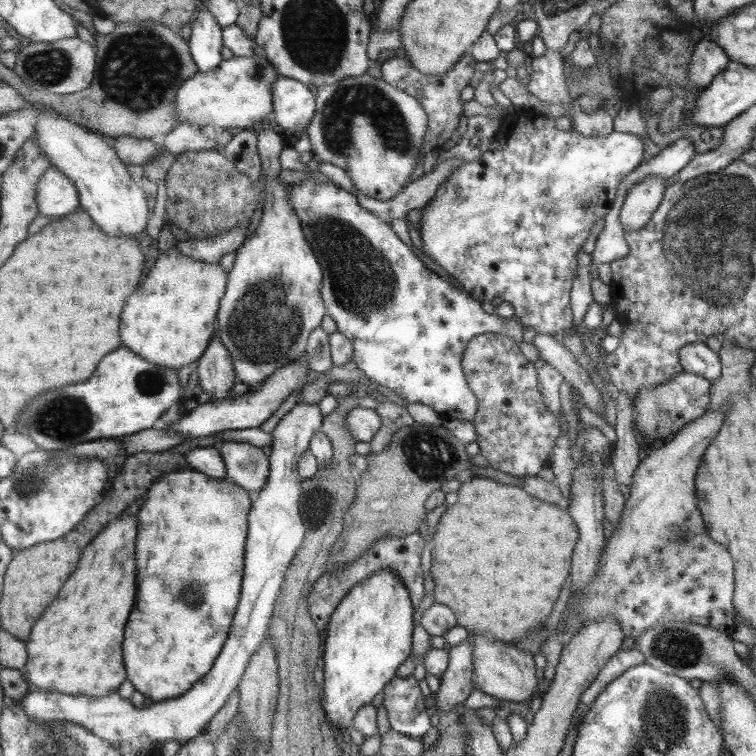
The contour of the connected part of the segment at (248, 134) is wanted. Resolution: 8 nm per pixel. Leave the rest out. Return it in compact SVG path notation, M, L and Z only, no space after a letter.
M243 129L234 131L231 140L220 150L221 154L254 184L257 184L257 178L262 172L256 144L257 137L254 129Z

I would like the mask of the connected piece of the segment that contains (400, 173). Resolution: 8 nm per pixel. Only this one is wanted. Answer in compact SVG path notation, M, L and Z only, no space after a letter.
M374 72L344 78L337 83L323 85L314 91L316 112L305 134L310 142L310 152L321 163L329 162L349 176L356 190L375 200L389 200L396 196L408 180L427 132L428 115L420 101L405 91L386 83Z

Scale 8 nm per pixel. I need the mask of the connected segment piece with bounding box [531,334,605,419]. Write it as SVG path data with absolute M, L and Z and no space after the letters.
M536 334L531 344L538 350L539 358L555 368L571 389L580 392L582 404L605 419L598 389L592 384L585 369L577 364L576 358L563 346L562 341L553 335Z

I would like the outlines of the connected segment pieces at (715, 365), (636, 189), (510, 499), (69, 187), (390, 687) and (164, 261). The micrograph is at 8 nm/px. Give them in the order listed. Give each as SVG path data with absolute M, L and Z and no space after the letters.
M694 342L679 348L679 363L684 372L700 375L709 382L717 380L721 374L718 354L703 342Z
M645 175L644 179L627 189L618 216L623 230L639 230L651 220L652 213L664 198L665 178Z
M473 476L470 481L460 484L456 490L457 502L450 504L444 510L439 518L435 531L432 533L433 548L430 550L431 564L430 575L433 585L429 588L429 594L432 599L453 611L456 624L463 626L466 632L471 634L490 634L496 640L503 643L513 643L519 641L521 637L528 637L529 633L538 631L543 621L547 618L547 614L551 612L551 606L559 594L559 588L563 584L563 580L567 578L567 570L569 570L569 558L571 558L571 548L575 546L578 540L578 528L572 515L569 516L565 510L555 508L553 504L541 502L531 498L529 494L525 494L521 487L505 485L495 482L492 479L483 478L481 476Z
M51 165L40 176L37 204L40 214L50 220L66 217L81 207L75 183L55 165Z
M395 674L381 689L389 727L411 739L419 739L425 732L425 724L429 724L429 718L423 712L423 694L417 688L417 681L412 674L403 678Z
M170 248L165 252L159 252L155 265L151 267L151 270L147 270L147 276L145 280L141 282L141 286L137 286L137 290L133 292L133 298L129 298L129 302L125 302L125 314L121 314L121 344L123 347L128 347L133 354L140 355L141 358L147 362L156 364L157 366L164 366L165 368L171 368L178 370L185 364L191 364L195 360L199 360L199 356L203 356L204 350L208 346L209 336L213 334L213 316L217 312L217 302L219 298L224 296L224 290L228 284L228 274L223 272L223 269L219 267L217 263L205 263L201 260L195 260L189 258L189 256L181 255L181 252L175 248Z

